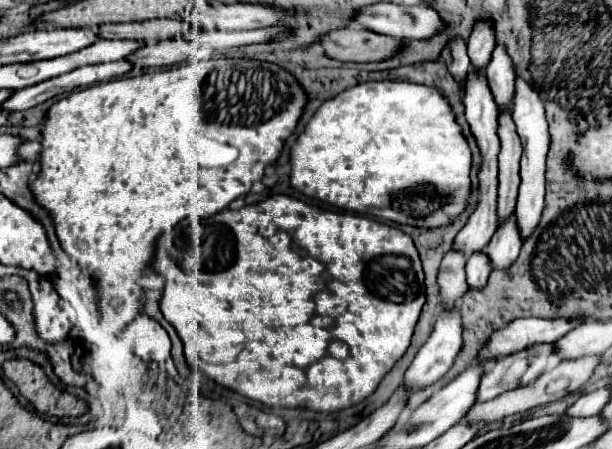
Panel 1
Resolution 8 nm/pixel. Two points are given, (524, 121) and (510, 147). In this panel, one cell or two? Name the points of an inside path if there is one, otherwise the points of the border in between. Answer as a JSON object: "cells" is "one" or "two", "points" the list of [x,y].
{"cells":"two","points":[[510,111],[522,147],[522,155],[520,160],[521,182],[519,185],[515,212]]}

